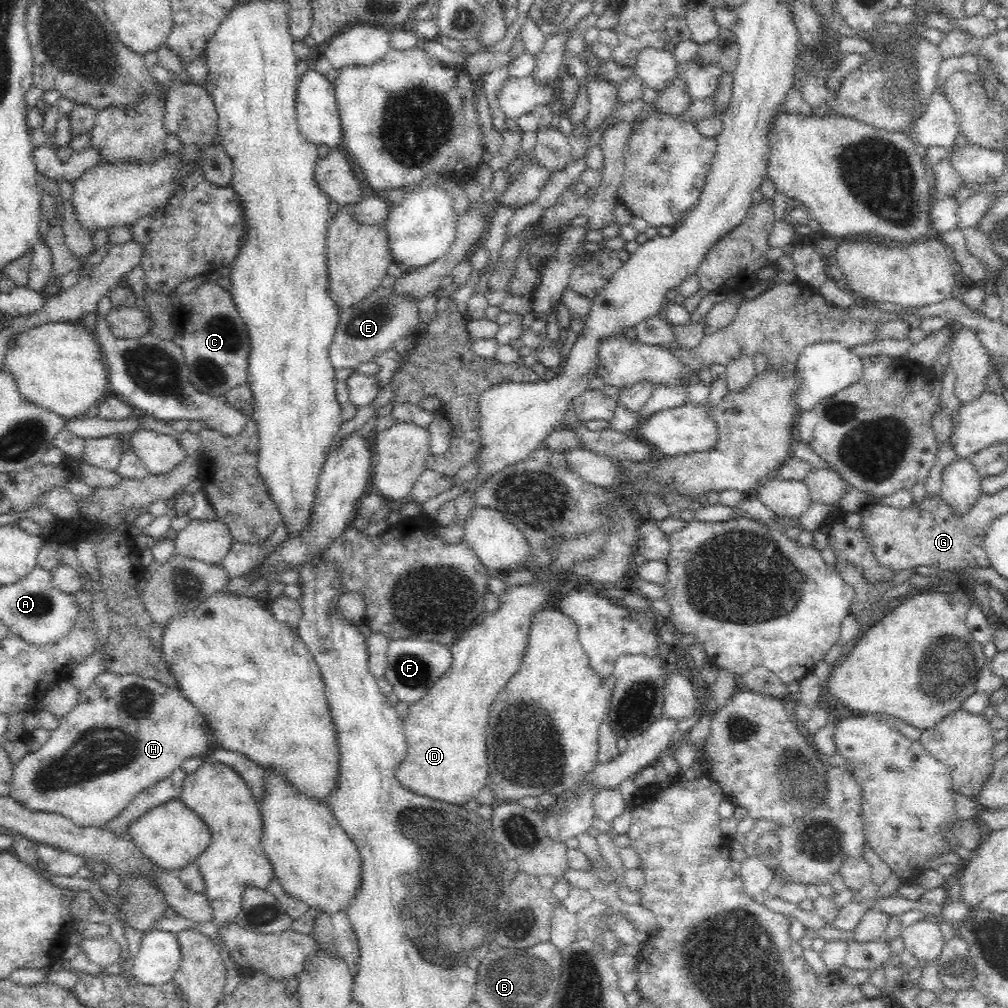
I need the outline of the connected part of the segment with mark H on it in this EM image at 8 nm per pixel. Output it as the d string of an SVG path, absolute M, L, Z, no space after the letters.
M104 671L90 686L88 690L79 694L76 706L62 718L59 718L58 726L51 732L52 736L46 744L33 753L28 753L26 757L21 758L18 764L14 765L12 782L9 788L8 796L24 806L24 809L32 811L32 813L52 813L60 814L60 816L72 821L76 826L86 827L102 827L108 821L115 819L127 806L135 800L135 798L163 778L170 776L172 771L182 769L182 762L196 758L196 756L207 757L213 750L214 744L210 737L209 728L204 722L200 713L196 711L196 707L188 701L180 692L177 686L164 684L154 679L142 678L137 674L115 675L111 672Z

